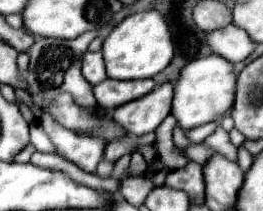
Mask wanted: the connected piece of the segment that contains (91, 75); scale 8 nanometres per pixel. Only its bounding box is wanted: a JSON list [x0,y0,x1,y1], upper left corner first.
[83,53,107,85]

